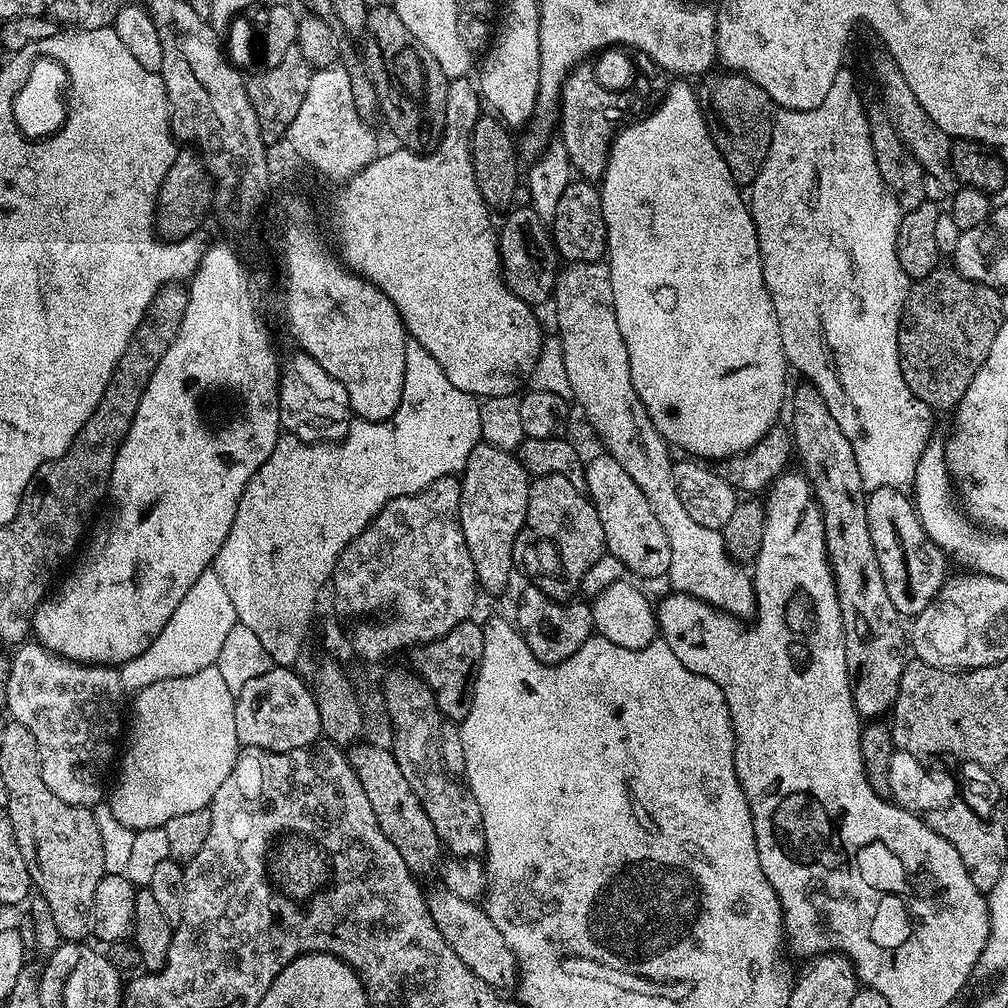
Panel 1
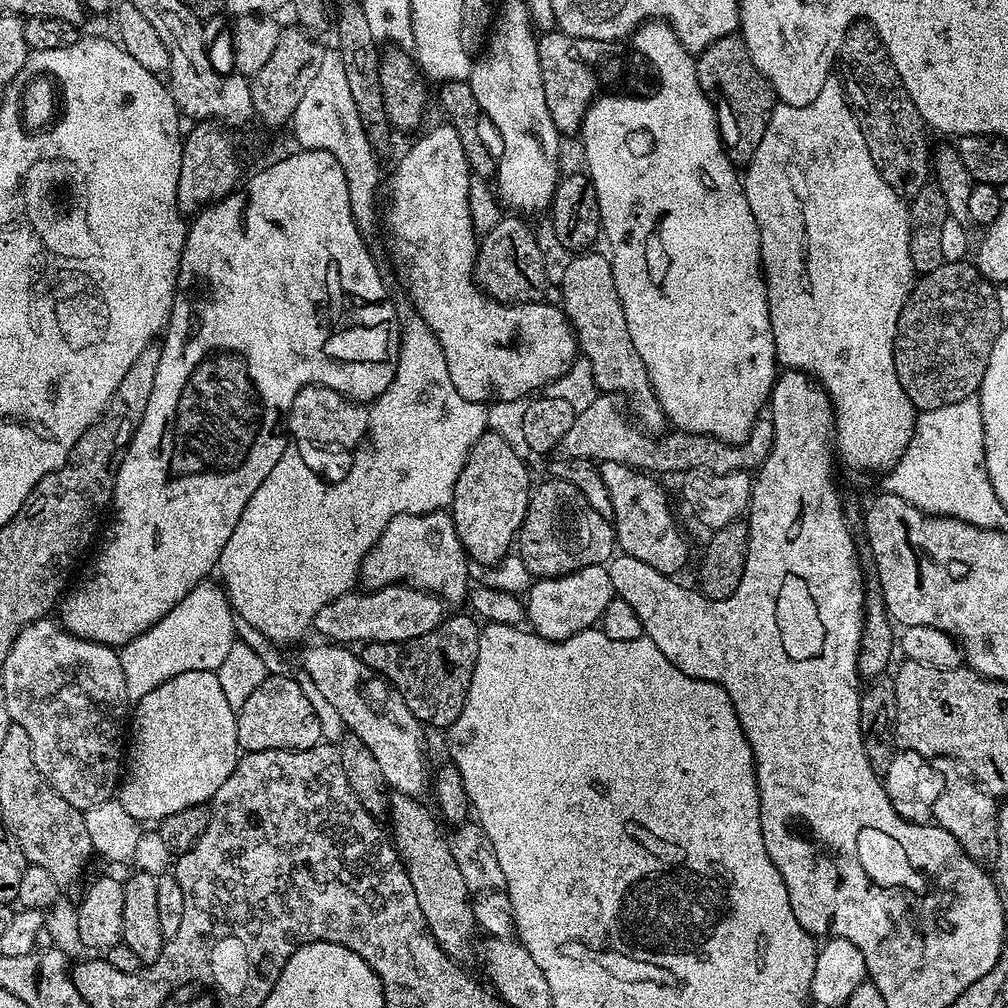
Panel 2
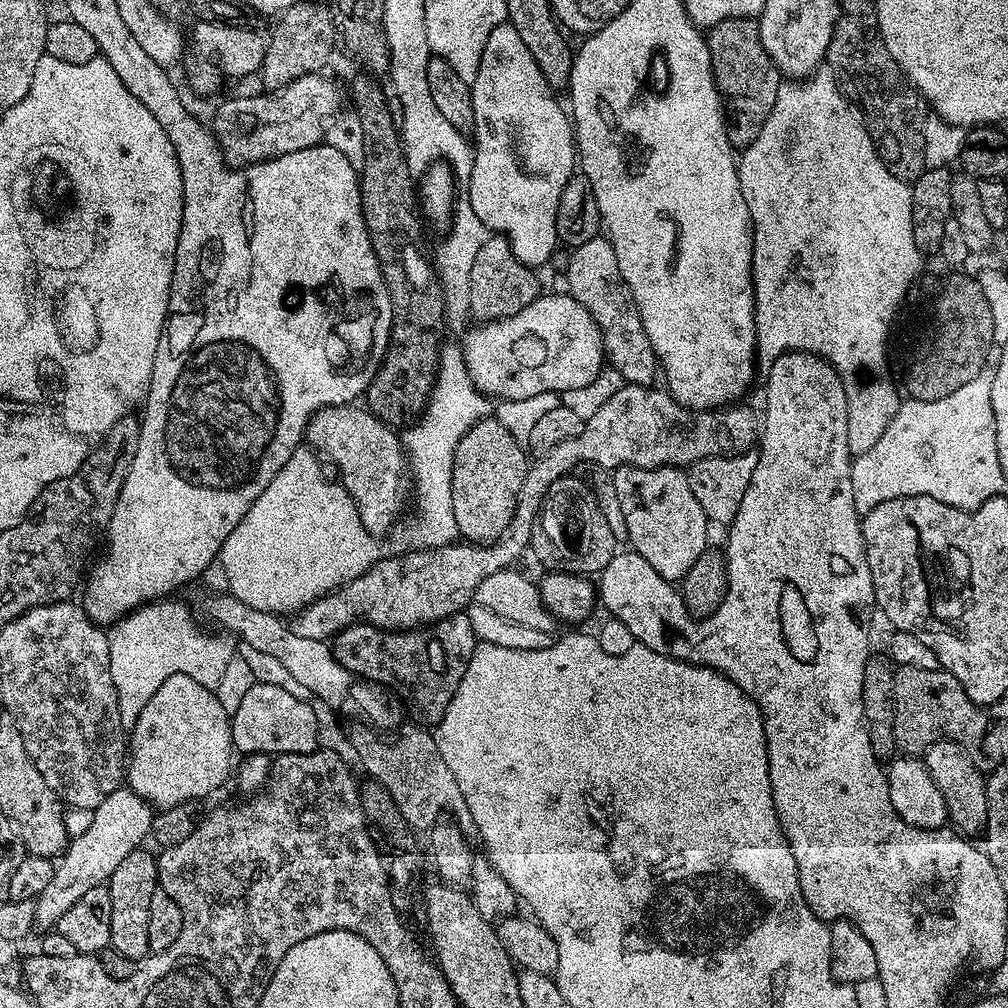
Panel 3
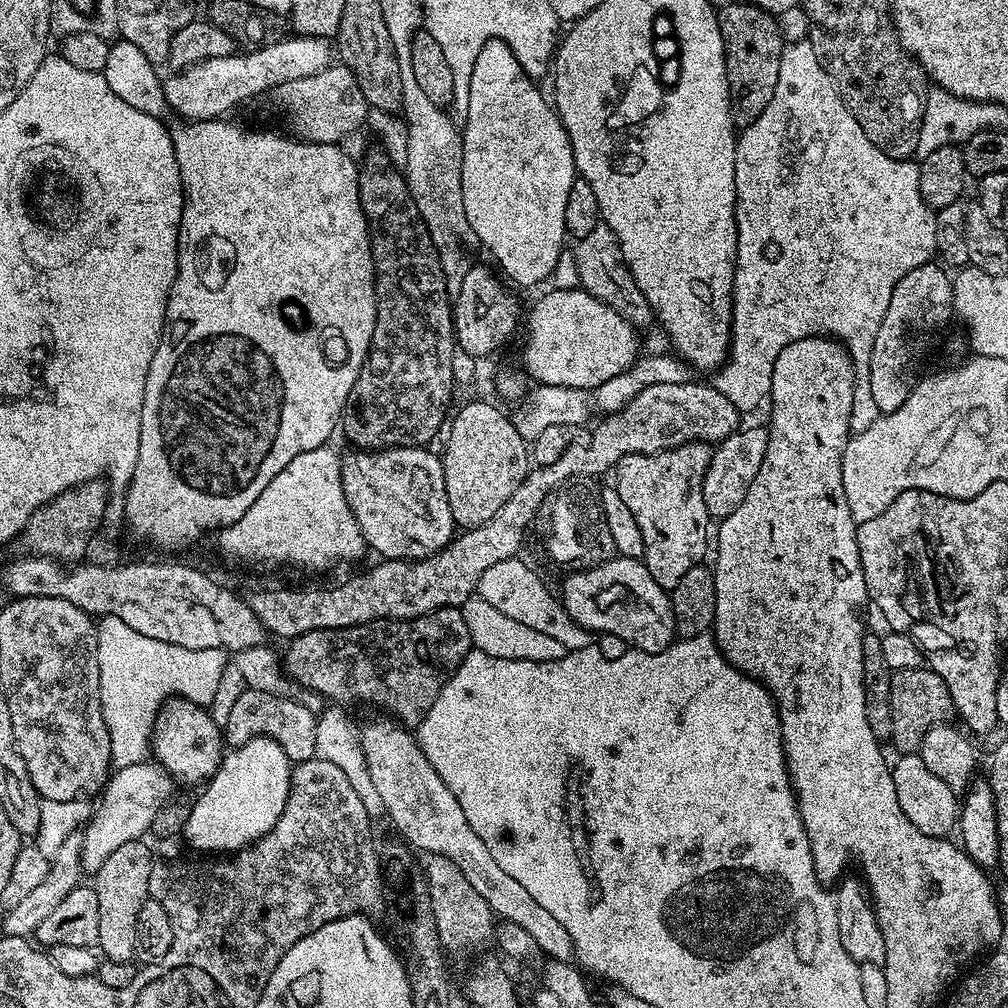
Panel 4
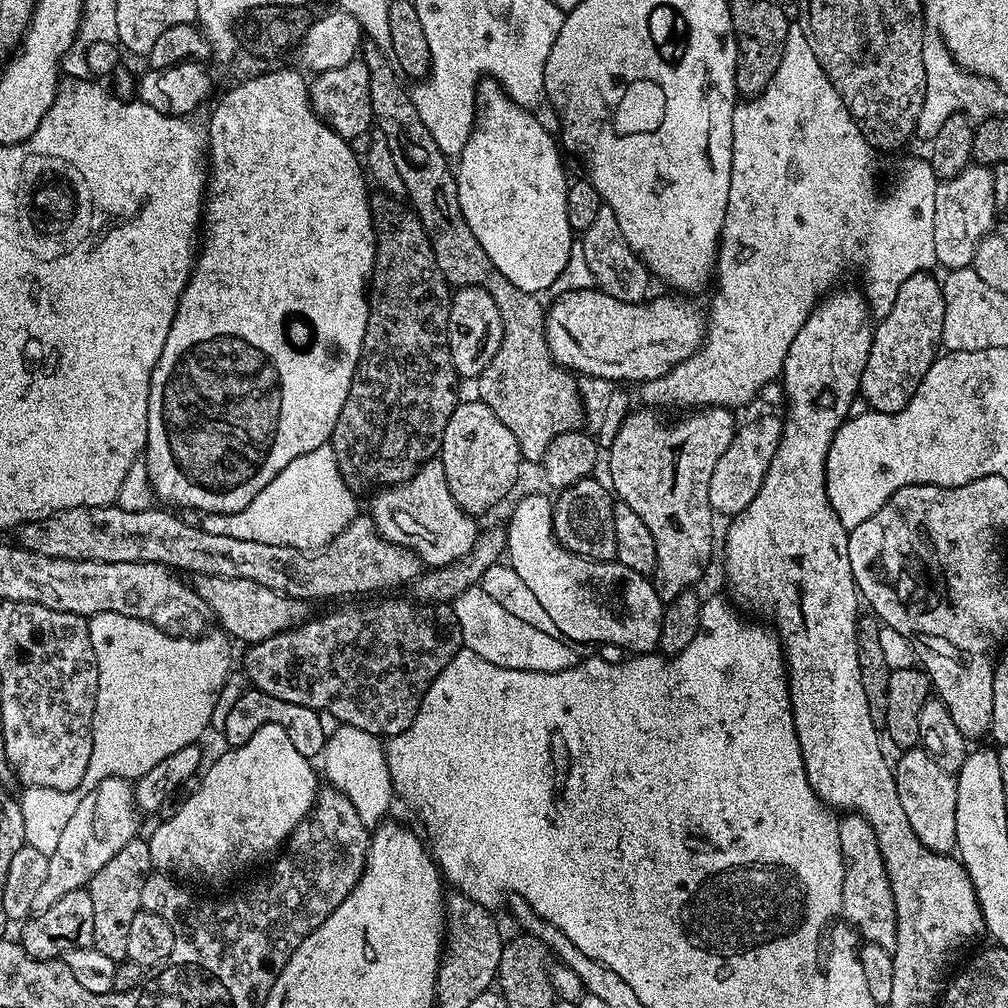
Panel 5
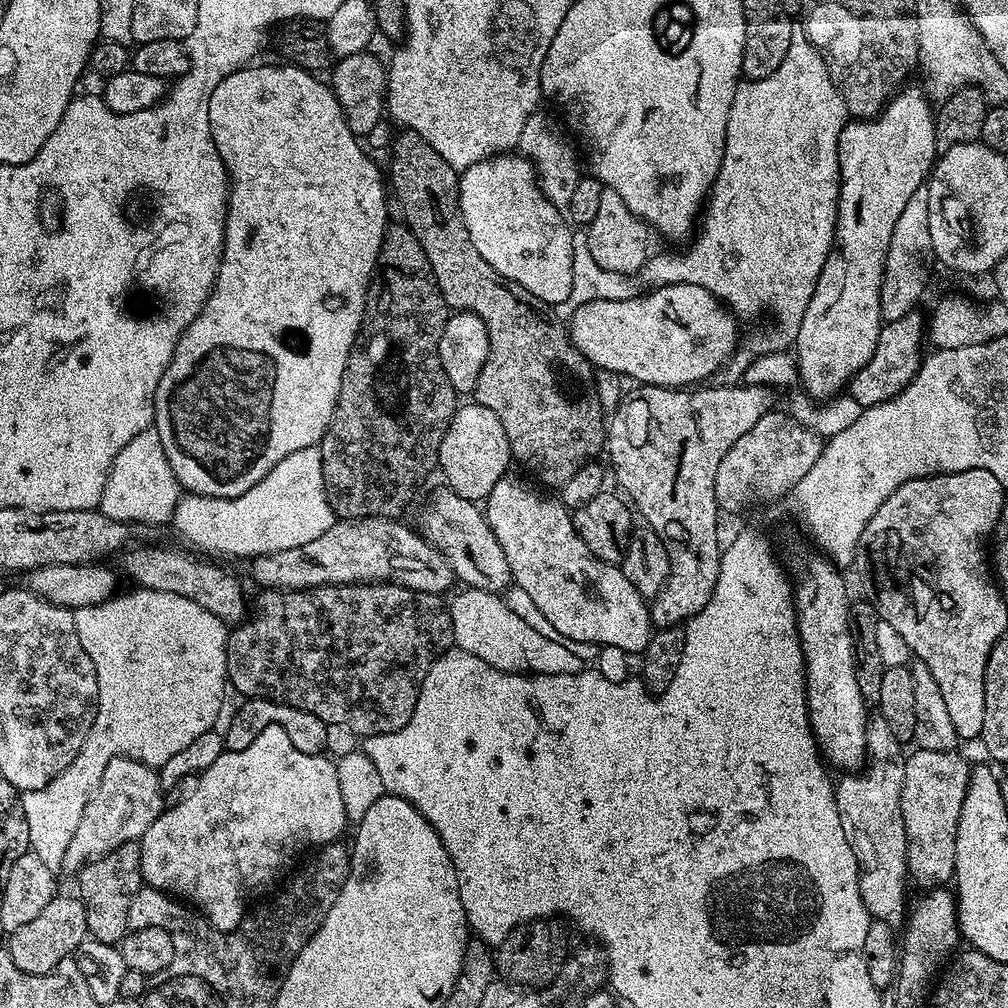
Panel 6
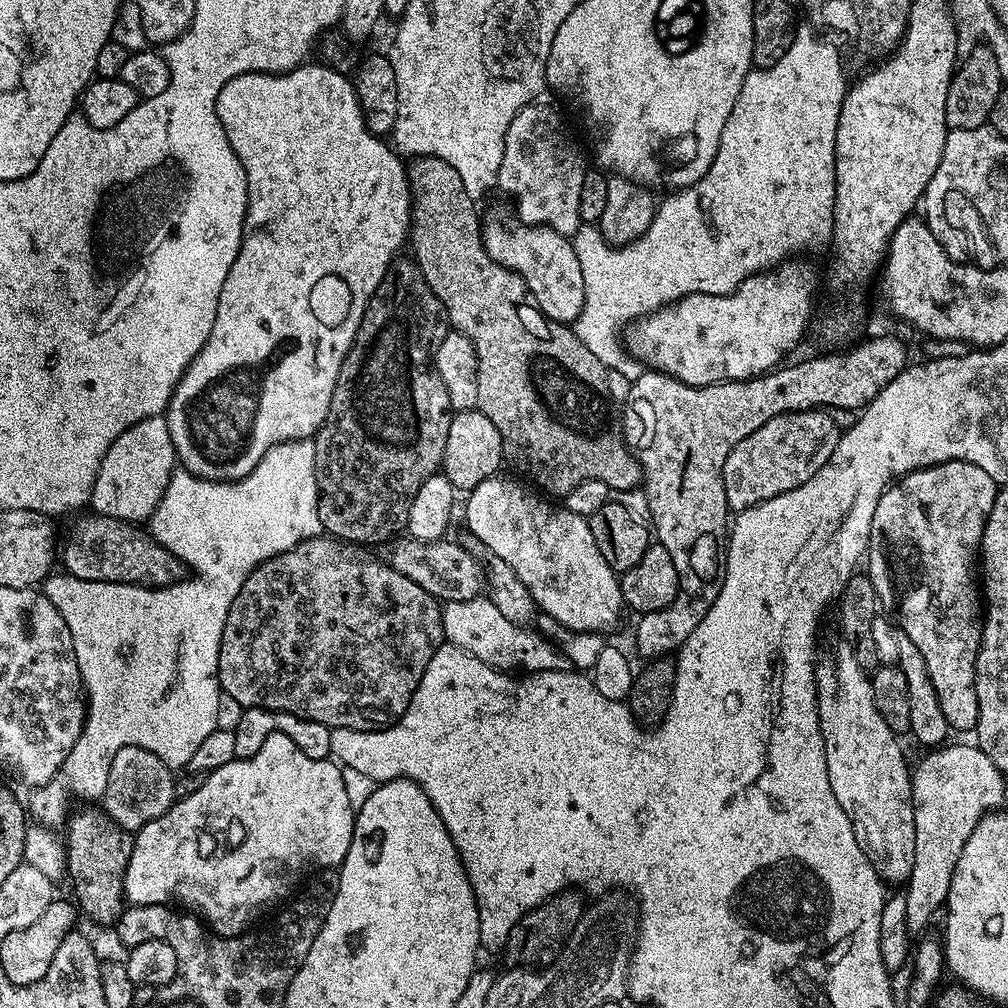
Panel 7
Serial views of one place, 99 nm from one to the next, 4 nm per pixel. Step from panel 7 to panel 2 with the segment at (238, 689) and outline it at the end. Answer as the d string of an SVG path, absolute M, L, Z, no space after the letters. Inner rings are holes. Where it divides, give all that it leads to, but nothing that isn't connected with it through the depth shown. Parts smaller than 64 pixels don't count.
M471 615L452 616L440 621L440 624L430 630L430 634L422 634L418 638L410 638L406 642L374 642L364 644L358 655L372 674L384 680L397 697L405 700L406 706L414 719L421 725L447 730L462 714L462 706L466 702L466 694L470 686L470 678L474 674L474 666L478 658L478 650L482 646L480 628Z

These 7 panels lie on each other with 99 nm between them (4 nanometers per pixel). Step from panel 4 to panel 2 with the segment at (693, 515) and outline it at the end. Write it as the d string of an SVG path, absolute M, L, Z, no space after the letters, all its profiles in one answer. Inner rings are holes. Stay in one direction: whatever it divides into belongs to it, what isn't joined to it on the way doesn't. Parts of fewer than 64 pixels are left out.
M606 460L599 469L602 482L610 492L610 502L614 504L611 523L616 524L614 540L619 551L638 558L638 562L646 562L646 566L654 566L654 570L667 576L680 574L676 572L682 571L688 560L688 544L672 517L672 508L668 505L663 486L649 473L622 462Z

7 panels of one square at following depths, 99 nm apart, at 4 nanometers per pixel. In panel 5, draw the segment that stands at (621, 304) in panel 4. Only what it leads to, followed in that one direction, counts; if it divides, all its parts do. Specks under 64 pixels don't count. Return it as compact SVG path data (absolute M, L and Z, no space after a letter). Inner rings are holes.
M601 206L594 222L579 237L578 243L582 246L582 254L586 254L586 266L590 266L595 287L601 292L610 294L610 298L618 298L618 302L642 304L649 299L648 267L640 261L639 256L622 238L622 229L618 227L618 218L614 218L614 210Z

